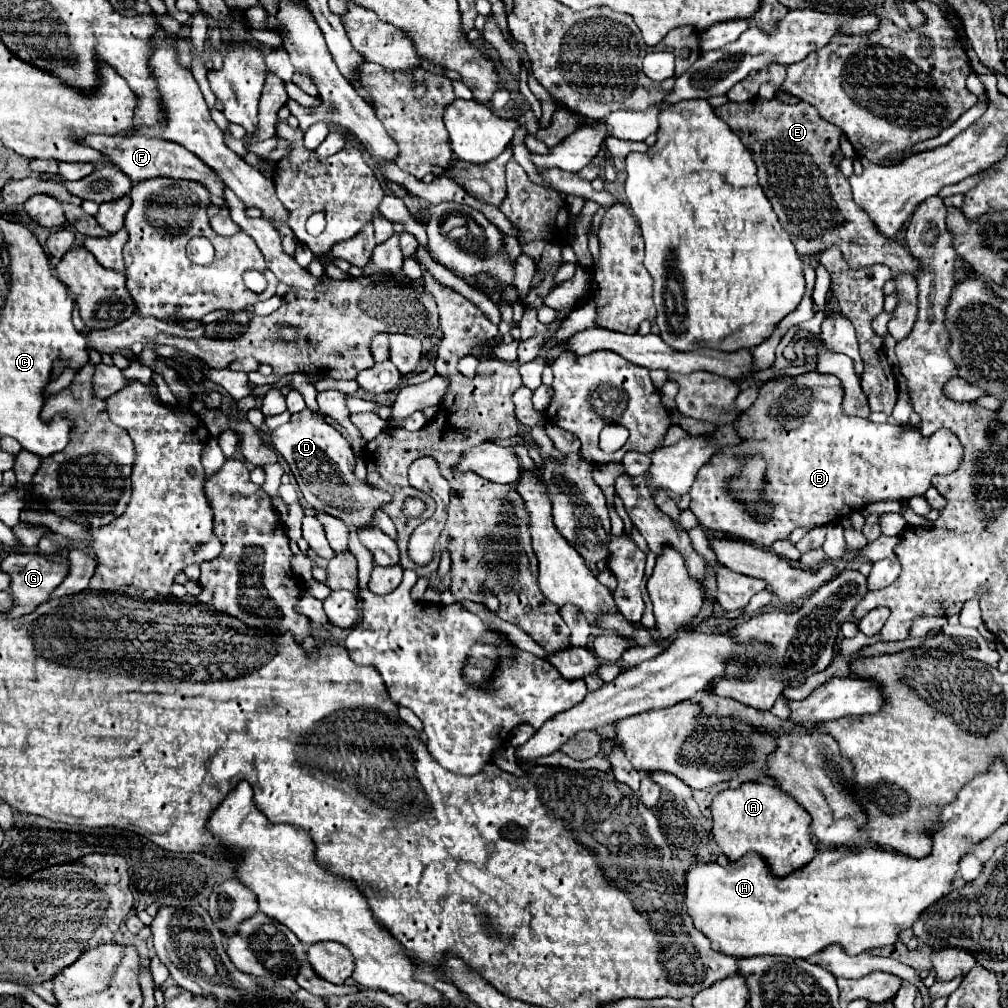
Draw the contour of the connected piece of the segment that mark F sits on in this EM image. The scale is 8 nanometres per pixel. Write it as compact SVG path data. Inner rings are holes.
M88 134L86 138L78 140L84 146L90 146L98 152L102 152L110 164L116 164L120 170L124 170L132 182L144 182L150 178L176 178L176 180L192 180L202 184L212 196L220 196L222 198L222 190L224 190L224 182L218 180L218 174L214 174L214 170L210 170L200 158L194 158L194 154L190 154L184 146L176 146L174 142L166 142L162 138L152 138L152 136L144 136L144 134L126 134L126 136L106 136L106 134Z

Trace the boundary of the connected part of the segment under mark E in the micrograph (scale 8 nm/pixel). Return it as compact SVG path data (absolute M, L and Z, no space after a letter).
M752 98L748 102L726 102L724 106L714 108L716 116L722 118L734 134L740 136L742 144L746 150L750 150L754 164L758 166L758 182L770 200L774 212L778 214L782 226L794 238L794 246L800 256L816 256L824 248L838 246L846 258L850 258L850 266L874 266L874 264L884 264L892 270L892 274L902 276L910 274L918 278L918 270L922 264L896 240L888 240L882 236L878 230L874 230L870 216L866 210L862 210L854 200L852 200L852 190L844 174L832 164L832 154L840 148L840 136L842 132L838 126L826 122L814 106L806 102L798 104L786 104L776 98L764 100L764 98Z

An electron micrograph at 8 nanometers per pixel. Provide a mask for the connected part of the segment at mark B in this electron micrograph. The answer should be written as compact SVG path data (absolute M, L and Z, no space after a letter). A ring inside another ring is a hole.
M810 372L810 374L804 374L804 376L796 376L796 378L776 378L776 380L770 380L766 382L762 388L760 388L760 396L758 400L752 404L752 408L746 410L746 418L742 418L742 422L738 422L738 432L746 438L740 446L728 446L722 450L722 454L716 454L712 458L710 464L702 466L702 470L698 472L698 478L692 486L692 502L690 502L690 510L694 512L694 516L698 518L700 526L708 528L708 530L718 530L718 532L726 532L726 534L736 534L736 536L742 536L746 540L752 540L754 544L758 546L764 546L764 548L770 548L776 540L782 540L782 538L788 538L792 534L794 528L814 528L814 526L826 526L838 518L846 518L850 516L854 510L860 510L862 506L866 504L872 504L872 502L878 502L878 500L908 500L912 496L922 496L928 488L930 488L930 478L936 476L936 474L950 474L954 472L954 468L958 466L960 458L962 458L962 446L958 442L958 438L954 438L954 434L950 434L950 430L938 430L934 436L930 438L924 438L922 434L918 434L918 428L910 428L910 426L894 426L894 424L874 424L870 420L862 420L858 416L848 416L844 414L842 410L842 398L844 398L844 388L840 384L840 380L832 374L820 374L820 372ZM750 454L764 454L766 462L768 462L768 482L766 482L766 494L770 494L770 498L774 500L774 514L772 514L772 520L766 522L766 524L760 524L754 520L752 514L748 514L746 506L742 506L740 502L734 502L734 498L730 498L730 492L726 490L730 478L742 468L744 460L742 456L750 456Z

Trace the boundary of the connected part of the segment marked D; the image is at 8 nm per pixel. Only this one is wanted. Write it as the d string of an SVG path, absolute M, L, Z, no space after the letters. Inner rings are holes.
M302 410L290 418L288 424L276 428L270 436L270 442L276 452L280 452L300 490L304 500L334 518L340 518L348 528L374 528L374 512L386 504L386 492L374 490L368 482L362 482L354 476L356 456L348 440L334 430L322 416L314 416L310 410Z

